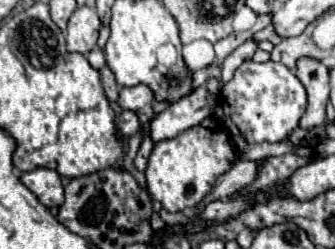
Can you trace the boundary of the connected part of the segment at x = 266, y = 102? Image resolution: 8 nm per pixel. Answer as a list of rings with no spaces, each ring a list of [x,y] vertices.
[[[246,60],[236,70],[234,78],[222,86],[220,106],[248,142],[282,142],[298,126],[306,110],[306,90],[284,64],[272,60],[256,64]]]

